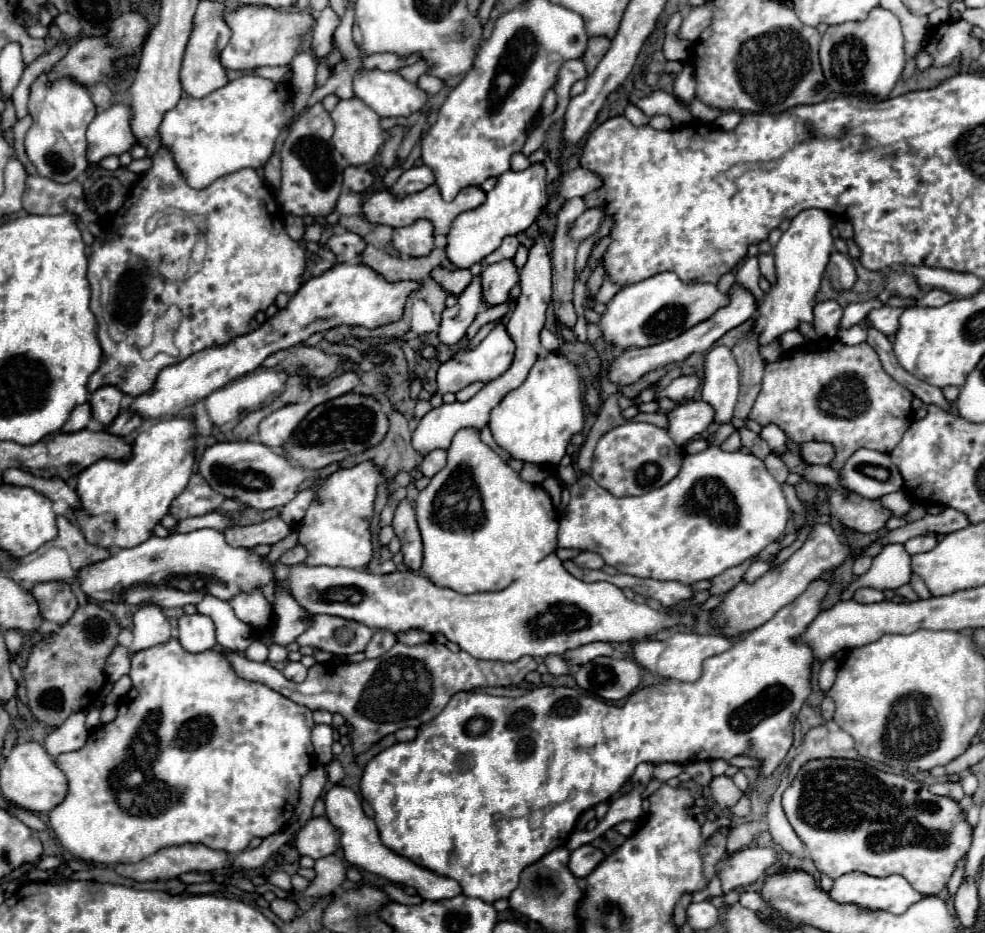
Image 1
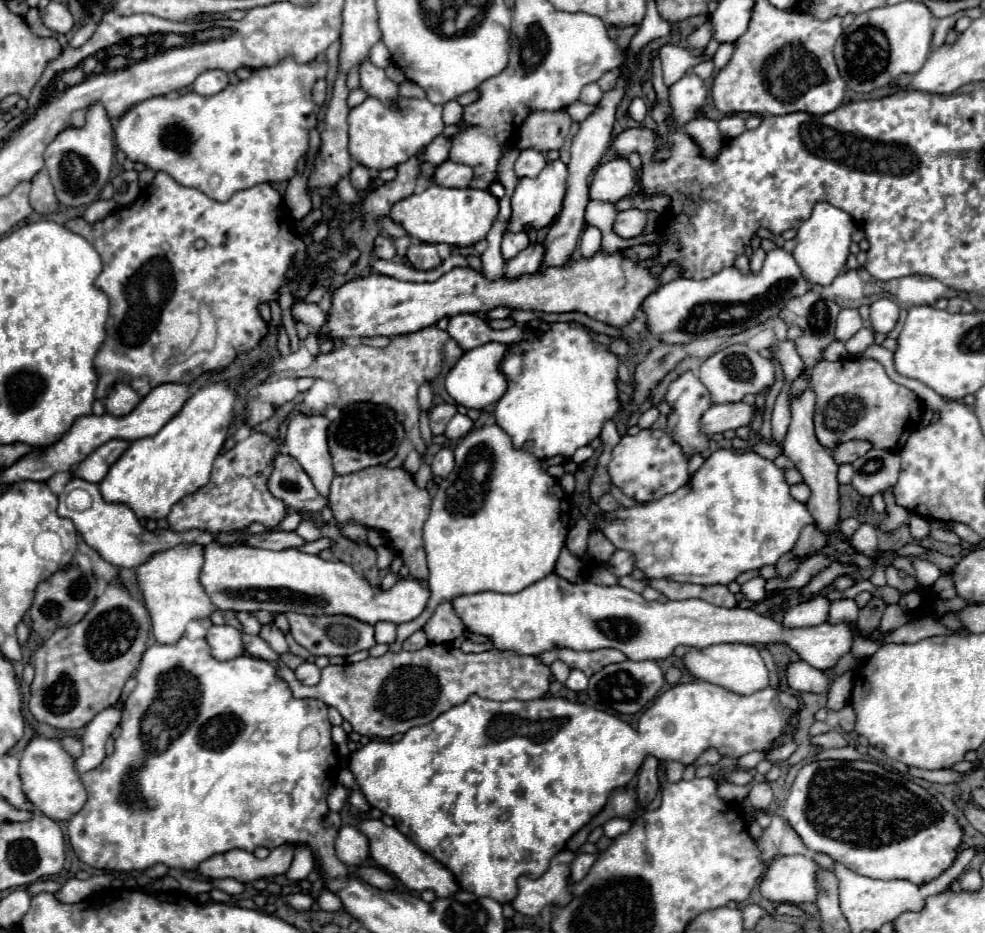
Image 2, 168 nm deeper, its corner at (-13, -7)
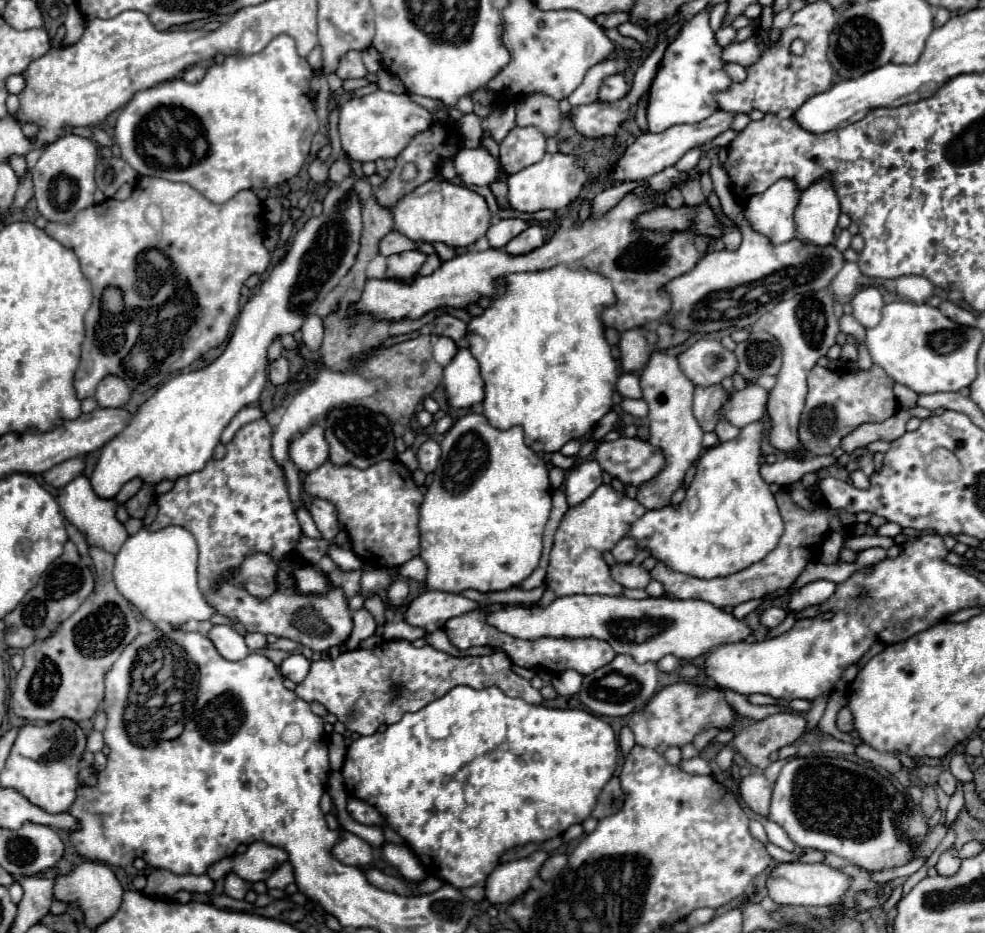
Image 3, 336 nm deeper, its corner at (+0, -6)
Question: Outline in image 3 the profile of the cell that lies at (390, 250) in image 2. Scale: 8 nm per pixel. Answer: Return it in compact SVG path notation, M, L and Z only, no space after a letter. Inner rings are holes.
M389 232L385 238L381 238L379 242L379 254L381 256L391 256L391 254L397 254L397 252L405 252L405 250L413 250L417 248L417 244L409 238L405 238L403 234L399 232Z

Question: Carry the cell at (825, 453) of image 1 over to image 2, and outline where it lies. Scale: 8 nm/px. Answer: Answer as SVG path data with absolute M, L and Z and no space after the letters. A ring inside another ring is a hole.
M846 441L846 443L840 443L836 449L834 449L834 459L838 465L844 465L844 463L854 463L858 457L862 457L866 451L872 449L872 443L870 441Z

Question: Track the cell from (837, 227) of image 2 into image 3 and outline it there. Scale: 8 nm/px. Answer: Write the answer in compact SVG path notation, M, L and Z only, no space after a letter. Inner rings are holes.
M829 178L811 184L801 194L795 210L795 238L801 242L815 242L815 246L833 244L839 214L839 200Z

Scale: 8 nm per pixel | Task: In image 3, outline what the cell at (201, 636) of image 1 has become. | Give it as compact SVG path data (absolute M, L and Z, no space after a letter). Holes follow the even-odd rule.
M213 626L207 634L219 654L227 660L243 660L247 656L247 644L241 634L237 634L231 626Z

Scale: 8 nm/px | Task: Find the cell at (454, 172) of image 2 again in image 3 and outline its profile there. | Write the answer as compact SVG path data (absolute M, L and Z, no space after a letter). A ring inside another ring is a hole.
M461 148L453 160L457 178L465 186L489 186L499 176L499 160L495 160L485 148Z

